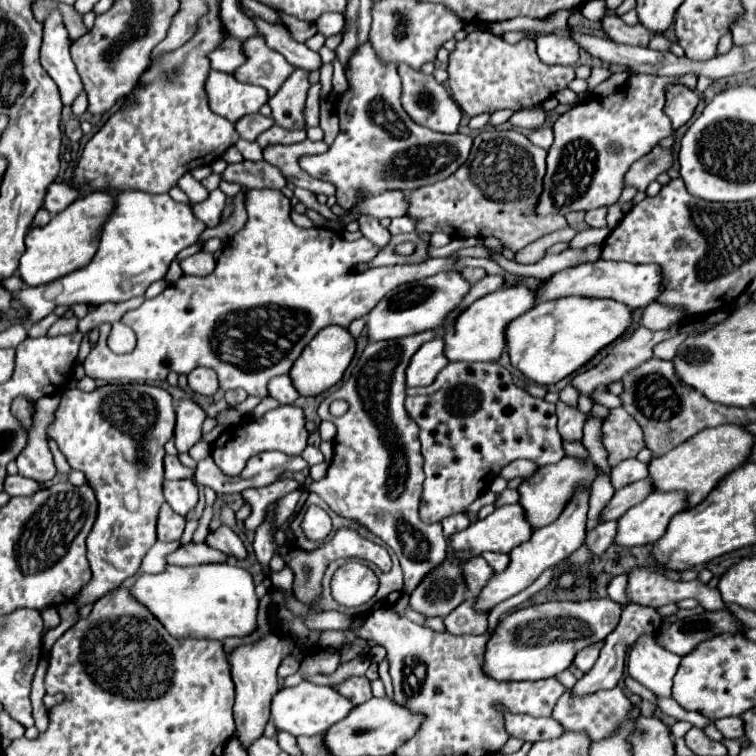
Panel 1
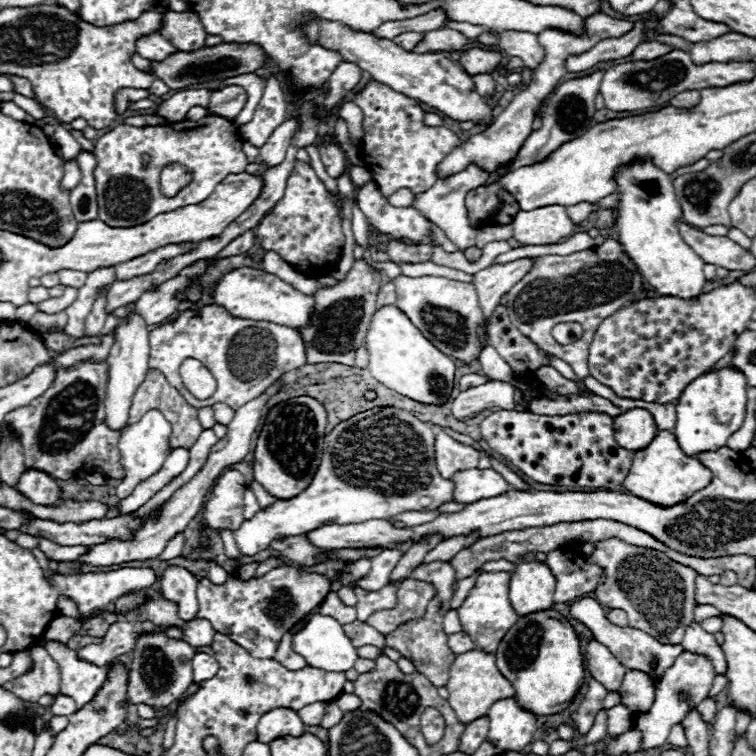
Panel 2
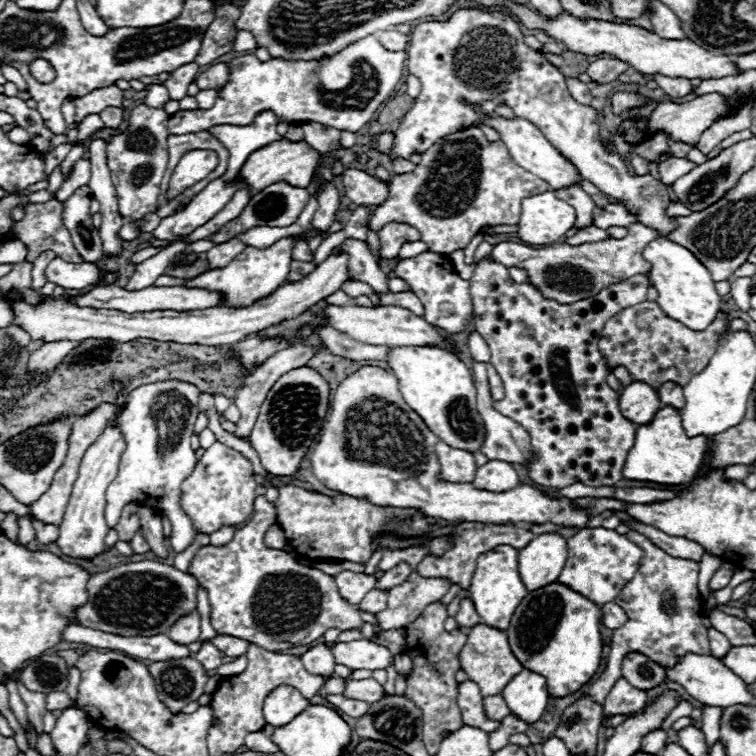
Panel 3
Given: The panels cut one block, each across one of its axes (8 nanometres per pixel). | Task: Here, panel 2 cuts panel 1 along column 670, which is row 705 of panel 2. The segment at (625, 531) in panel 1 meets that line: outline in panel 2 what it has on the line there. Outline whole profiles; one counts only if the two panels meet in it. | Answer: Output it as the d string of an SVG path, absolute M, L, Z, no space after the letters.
M514 698L498 700L490 710L488 716L488 740L502 752L522 752L530 742L532 734L536 732L536 716L524 712Z

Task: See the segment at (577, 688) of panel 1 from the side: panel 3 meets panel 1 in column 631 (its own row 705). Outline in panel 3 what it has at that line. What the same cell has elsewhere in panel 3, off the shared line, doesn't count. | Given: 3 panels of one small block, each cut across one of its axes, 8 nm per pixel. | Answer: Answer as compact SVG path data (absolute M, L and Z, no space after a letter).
M620 678L604 702L604 716L628 714L628 712L640 710L646 704L648 704L648 692L638 690L630 686L624 678Z

